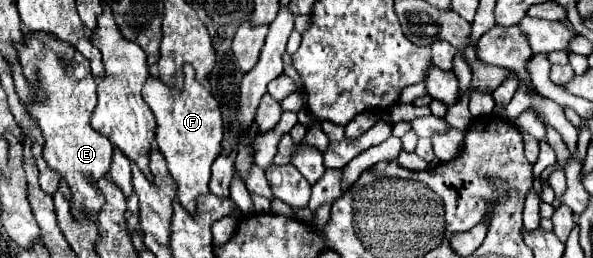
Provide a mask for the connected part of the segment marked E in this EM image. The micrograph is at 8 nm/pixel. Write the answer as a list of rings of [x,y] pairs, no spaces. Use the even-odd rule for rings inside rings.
[[[26,32],[26,42],[16,48],[26,78],[32,82],[36,78],[42,80],[40,102],[30,106],[30,114],[46,138],[44,160],[68,182],[72,190],[72,216],[76,220],[98,216],[104,196],[90,178],[96,182],[108,176],[114,146],[90,126],[90,116],[96,108],[96,82],[90,74],[90,64],[68,42],[60,42],[46,32]],[[62,60],[66,60],[66,68]]]

